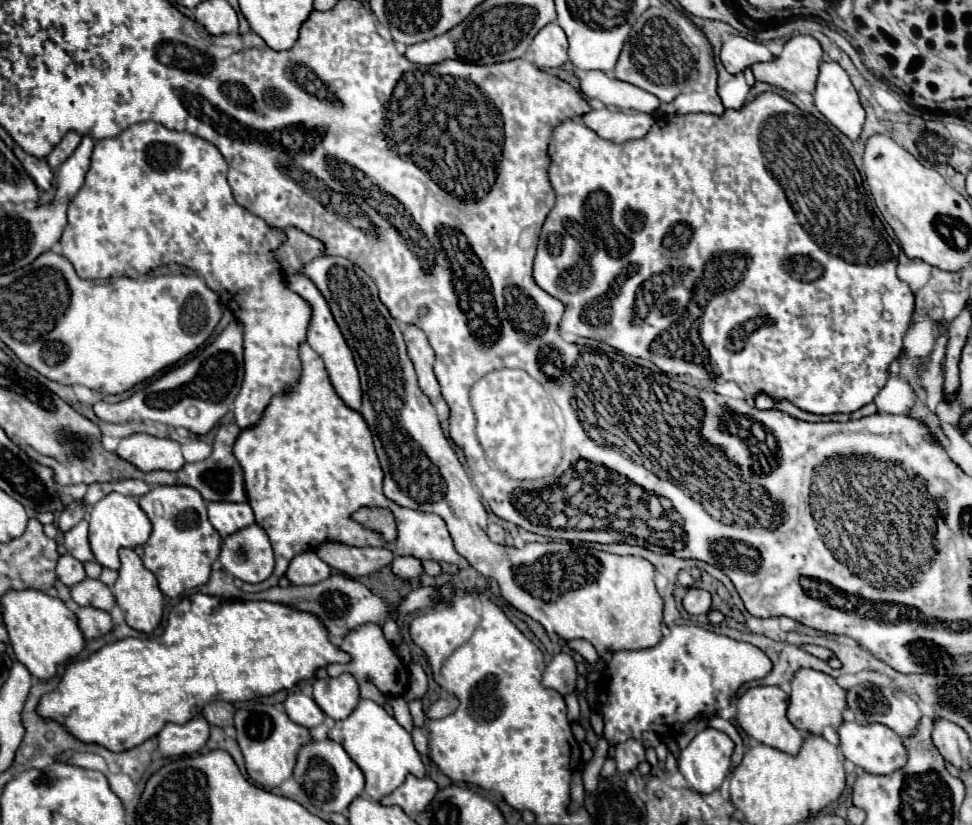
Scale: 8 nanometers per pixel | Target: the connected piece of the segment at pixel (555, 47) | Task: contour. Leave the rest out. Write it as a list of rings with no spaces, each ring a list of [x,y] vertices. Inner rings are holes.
[[[551,22],[531,40],[531,50],[541,70],[559,68],[567,62],[567,36],[559,24]]]

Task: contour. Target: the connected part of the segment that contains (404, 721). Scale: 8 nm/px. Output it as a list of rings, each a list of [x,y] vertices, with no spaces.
[[[393,698],[393,700],[391,700],[391,706],[393,706],[395,720],[397,720],[407,732],[411,732],[411,730],[413,730],[413,720],[411,720],[411,714],[409,714],[409,708],[407,708],[407,702],[405,702],[403,698]]]

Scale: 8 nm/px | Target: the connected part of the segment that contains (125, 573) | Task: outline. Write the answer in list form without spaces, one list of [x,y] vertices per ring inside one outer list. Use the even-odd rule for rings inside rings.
[[[121,548],[119,550],[119,558],[121,558],[121,568],[119,568],[119,578],[113,586],[113,596],[117,600],[117,604],[127,612],[127,624],[139,632],[153,632],[163,616],[163,594],[157,586],[157,578],[155,574],[151,574],[141,558],[133,552],[133,548]]]

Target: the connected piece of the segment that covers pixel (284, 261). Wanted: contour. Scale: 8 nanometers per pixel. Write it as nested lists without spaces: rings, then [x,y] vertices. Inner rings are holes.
[[[287,228],[285,242],[279,246],[279,250],[273,252],[273,256],[279,262],[281,272],[285,276],[297,272],[305,262],[309,262],[321,254],[323,254],[323,244],[297,228]]]

